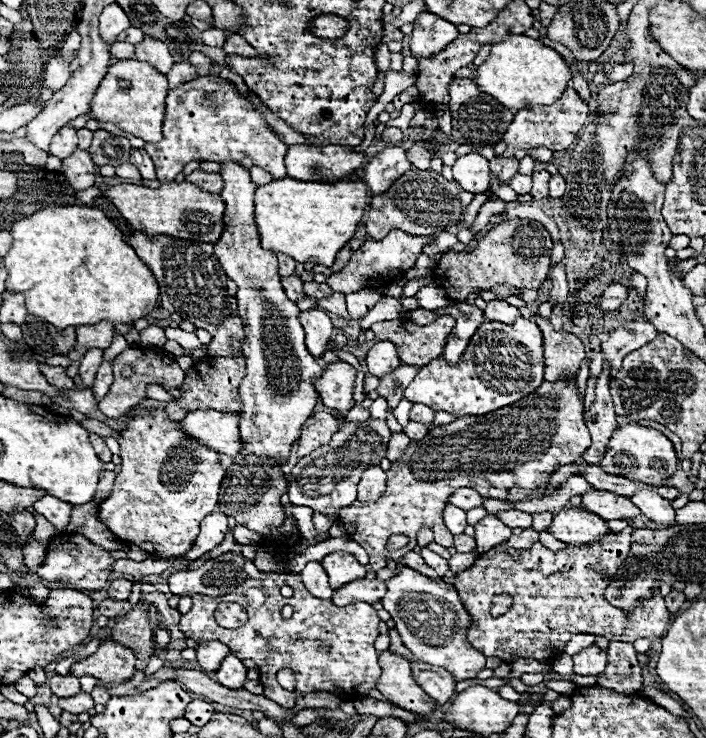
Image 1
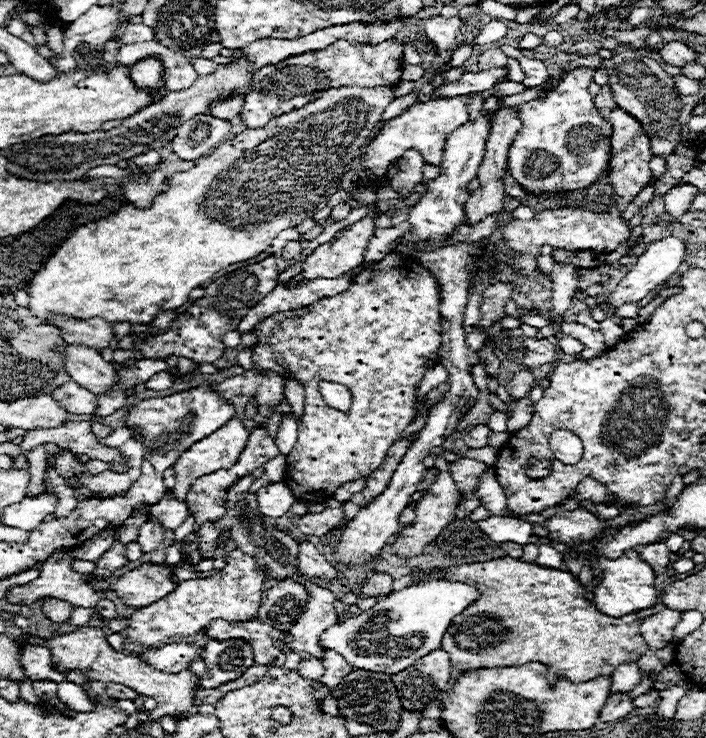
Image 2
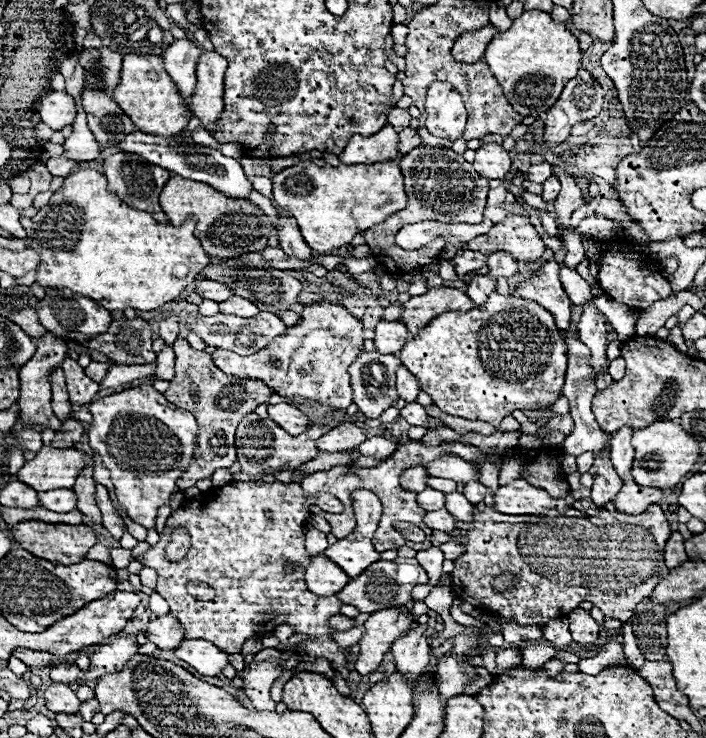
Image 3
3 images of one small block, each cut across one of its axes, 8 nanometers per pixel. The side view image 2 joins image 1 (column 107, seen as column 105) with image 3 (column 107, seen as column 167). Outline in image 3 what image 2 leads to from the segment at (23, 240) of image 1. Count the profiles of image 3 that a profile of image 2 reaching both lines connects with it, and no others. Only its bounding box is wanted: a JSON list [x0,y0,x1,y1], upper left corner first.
[28,168,208,312]

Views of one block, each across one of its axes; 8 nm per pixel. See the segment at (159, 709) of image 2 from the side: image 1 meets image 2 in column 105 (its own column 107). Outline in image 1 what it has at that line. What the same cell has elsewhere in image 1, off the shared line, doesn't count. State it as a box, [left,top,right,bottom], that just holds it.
[70,638,134,682]

